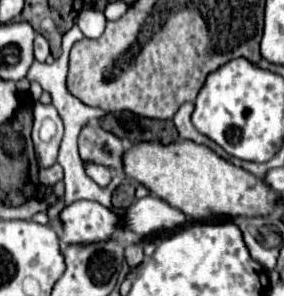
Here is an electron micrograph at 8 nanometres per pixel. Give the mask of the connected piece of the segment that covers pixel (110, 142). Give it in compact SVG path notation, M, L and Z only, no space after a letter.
M98 123L86 125L86 129L82 129L78 137L78 149L84 163L96 163L114 171L122 171L122 157L126 149L116 135L104 131Z

